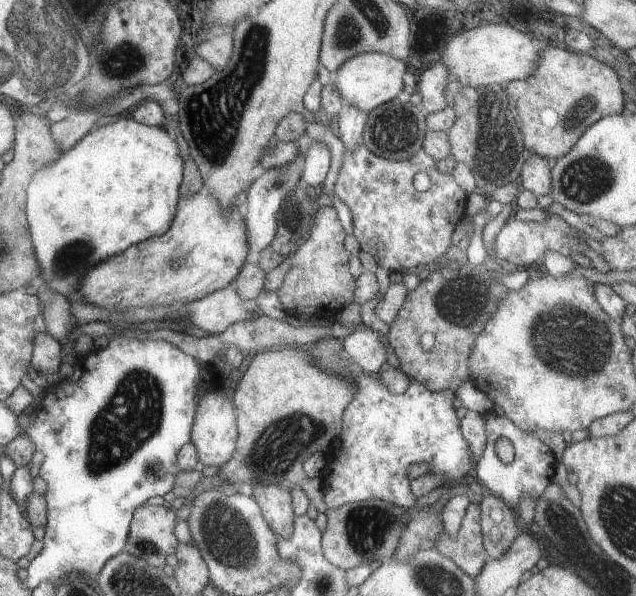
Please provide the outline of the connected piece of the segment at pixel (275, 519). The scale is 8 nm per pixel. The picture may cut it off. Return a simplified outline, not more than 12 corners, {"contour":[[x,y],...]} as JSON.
{"contour":[[256,483],[253,499],[279,537],[290,537],[295,514],[290,492]]}

